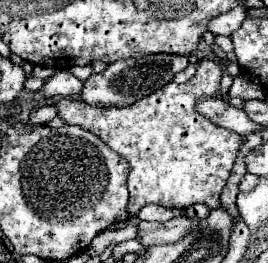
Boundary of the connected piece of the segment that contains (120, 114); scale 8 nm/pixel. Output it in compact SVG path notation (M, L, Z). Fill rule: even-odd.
M202 60L194 78L188 82L168 82L164 88L132 106L100 108L84 104L82 100L62 98L56 108L60 110L60 118L96 134L108 148L118 152L130 164L130 214L138 214L138 210L146 204L180 210L186 210L192 204L218 208L220 192L232 172L238 148L242 146L242 136L204 120L194 106L200 96L220 96L220 76L222 68L218 62Z

